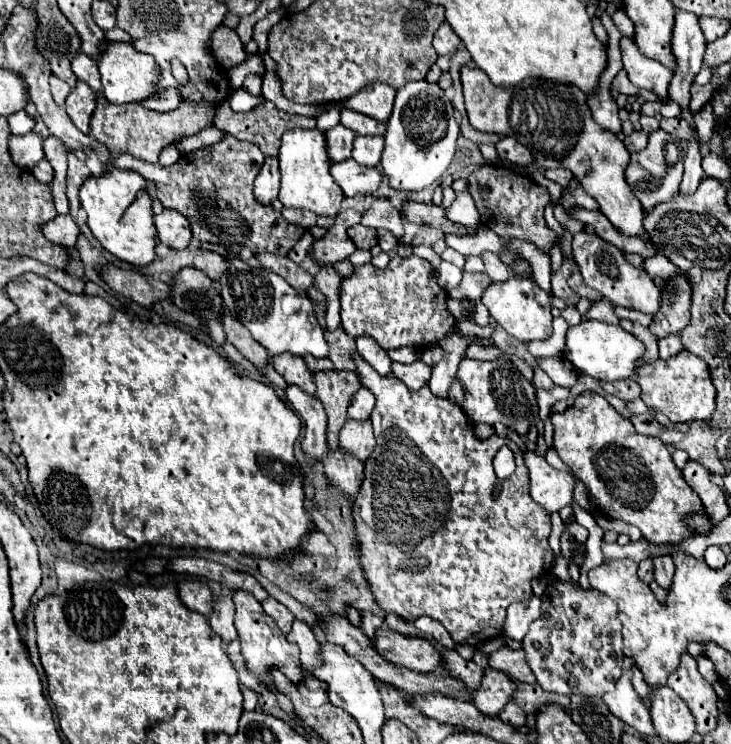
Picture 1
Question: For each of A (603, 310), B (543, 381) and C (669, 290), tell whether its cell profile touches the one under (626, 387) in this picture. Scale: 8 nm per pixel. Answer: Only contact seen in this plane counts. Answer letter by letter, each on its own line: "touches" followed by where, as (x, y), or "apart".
A: apart
B: apart
C: apart

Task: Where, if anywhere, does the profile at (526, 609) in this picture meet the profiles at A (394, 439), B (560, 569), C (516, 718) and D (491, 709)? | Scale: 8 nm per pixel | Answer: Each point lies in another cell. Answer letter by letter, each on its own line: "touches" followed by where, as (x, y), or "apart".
A: touches (506, 610)
B: apart
C: apart
D: apart

